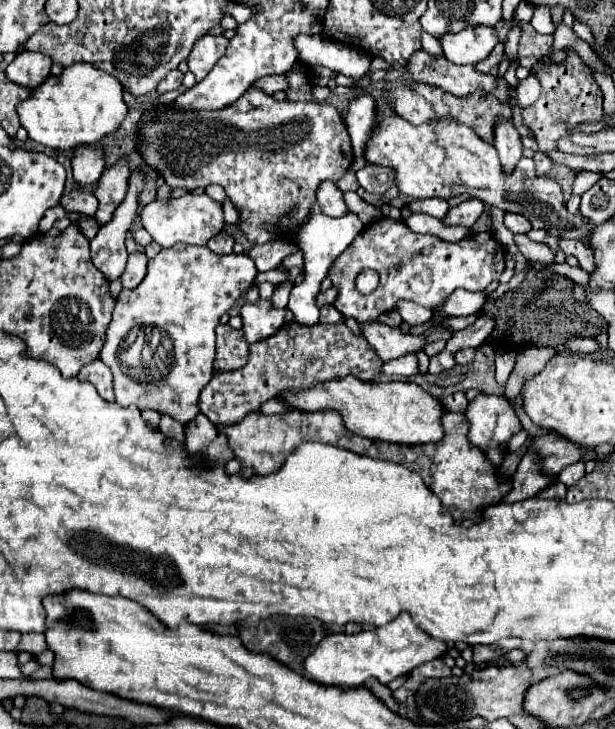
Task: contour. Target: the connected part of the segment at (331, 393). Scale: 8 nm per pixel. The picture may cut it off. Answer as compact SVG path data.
M337 378L333 382L325 382L325 386L313 386L313 390L291 390L277 396L285 406L297 410L337 410L343 418L343 424L349 432L385 440L395 444L425 444L439 442L443 438L441 416L445 410L439 400L427 394L421 386L413 382L361 382L357 378Z

